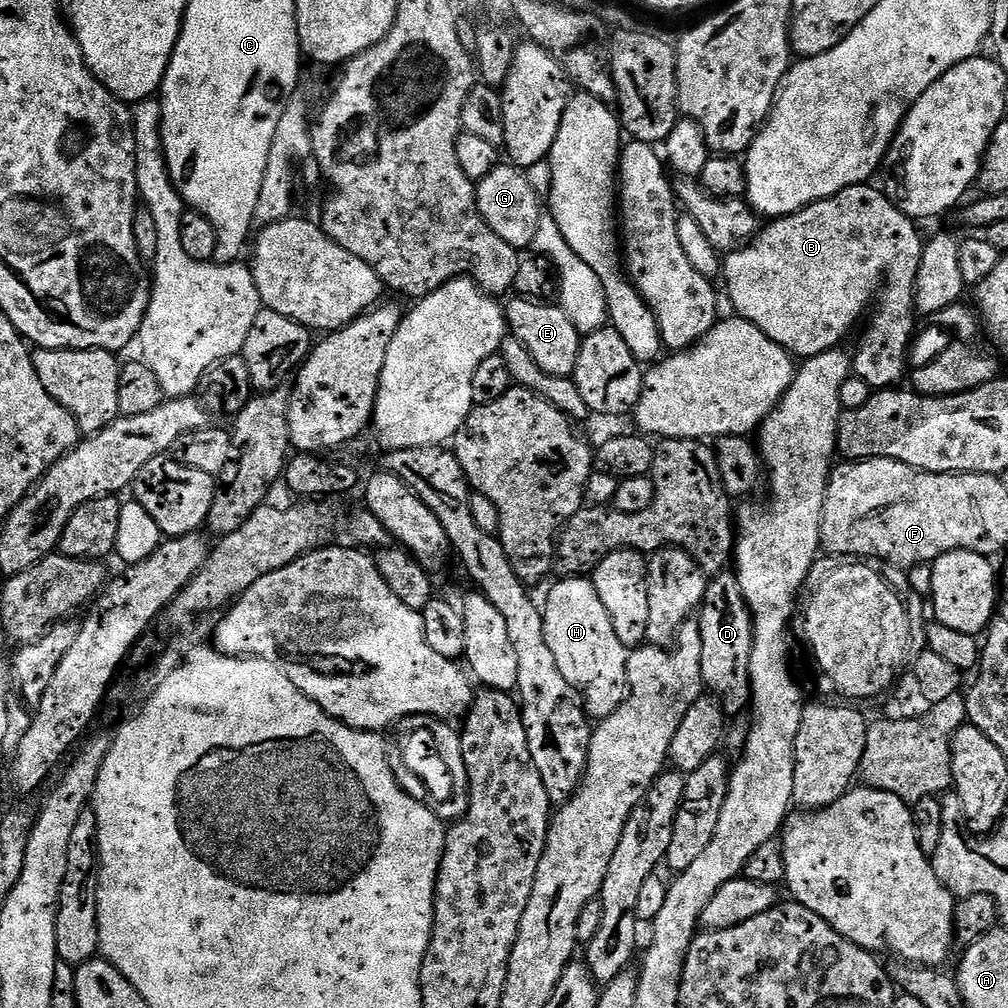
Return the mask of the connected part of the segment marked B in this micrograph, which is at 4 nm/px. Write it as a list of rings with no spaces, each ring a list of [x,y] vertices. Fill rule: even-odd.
[[[871,183],[855,184],[830,198],[806,206],[801,212],[795,212],[792,216],[773,219],[765,223],[768,225],[765,228],[763,225],[744,247],[727,253],[722,260],[722,281],[724,280],[725,286],[728,287],[728,296],[732,299],[733,310],[736,311],[733,313],[739,319],[758,326],[758,330],[762,330],[766,338],[778,342],[778,346],[782,346],[796,358],[816,356],[816,344],[830,344],[833,348],[841,347],[845,343],[843,340],[847,338],[848,331],[859,322],[864,307],[868,303],[870,305],[873,303],[874,297],[883,286],[885,280],[881,277],[881,272],[884,272],[884,268],[896,268],[896,272],[900,272],[904,264],[916,264],[916,252],[924,252],[925,241],[920,240],[920,232],[916,229],[919,228],[917,221],[902,214],[902,210],[898,210],[898,206],[894,206],[894,202],[890,202],[890,198],[881,189],[879,192],[878,189],[872,187]]]

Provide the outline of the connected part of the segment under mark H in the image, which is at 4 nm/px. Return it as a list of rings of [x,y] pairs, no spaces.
[[[569,576],[555,581],[557,584],[542,600],[544,613],[544,633],[546,646],[554,650],[554,662],[558,670],[562,670],[562,678],[574,686],[574,690],[584,702],[584,711],[597,721],[606,719],[614,710],[624,704],[628,696],[628,653],[629,649],[618,642],[618,634],[614,634],[614,622],[610,622],[610,614],[606,614],[606,606],[602,606],[602,598],[598,598],[598,590],[594,590],[591,579],[584,576]]]

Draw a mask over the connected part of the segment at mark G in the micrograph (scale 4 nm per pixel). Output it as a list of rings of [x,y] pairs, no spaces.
[[[508,162],[497,164],[494,170],[490,170],[490,174],[486,174],[486,178],[476,184],[476,201],[482,218],[490,230],[502,238],[502,242],[517,250],[531,249],[542,215],[542,197],[534,190],[534,186],[530,186],[527,175],[521,169]]]

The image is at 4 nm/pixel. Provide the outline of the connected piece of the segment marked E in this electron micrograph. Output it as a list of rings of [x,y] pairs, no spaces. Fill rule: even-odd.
[[[512,298],[506,304],[506,328],[526,350],[530,350],[530,358],[546,370],[546,374],[571,377],[578,362],[582,333],[566,318],[564,309],[552,302]]]

